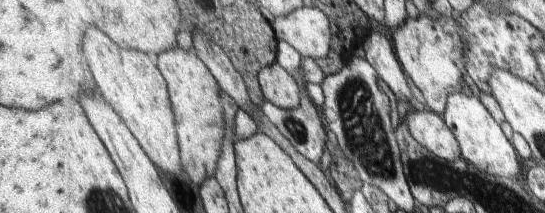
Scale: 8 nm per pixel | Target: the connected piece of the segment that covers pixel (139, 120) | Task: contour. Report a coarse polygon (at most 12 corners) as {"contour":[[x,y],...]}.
{"contour":[[97,27],[85,53],[99,89],[153,164],[185,172],[157,60]]}

